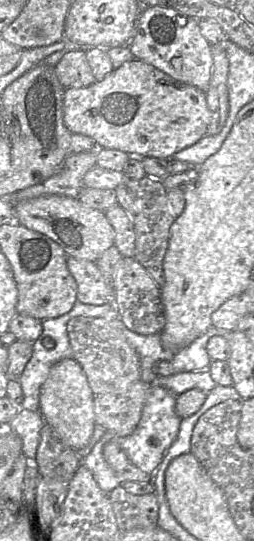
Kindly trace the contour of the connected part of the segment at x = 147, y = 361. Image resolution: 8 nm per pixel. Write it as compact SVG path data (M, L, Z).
M128 328L125 335L138 354L142 380L151 384L156 378L153 365L160 360L172 360L175 352L167 350L160 338L160 334L141 335Z

